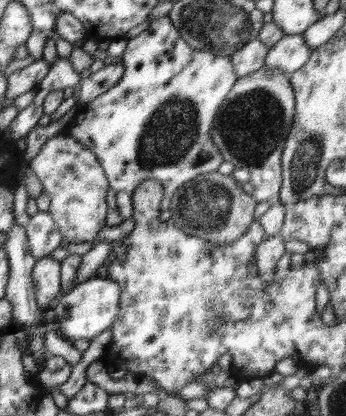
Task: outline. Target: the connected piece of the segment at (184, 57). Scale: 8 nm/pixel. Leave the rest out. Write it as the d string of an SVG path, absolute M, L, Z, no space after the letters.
M168 16L155 19L145 31L128 39L122 65L123 78L116 86L84 104L79 114L72 114L75 122L70 135L97 157L110 188L116 192L116 209L125 220L133 219L133 192L146 180L156 180L163 185L160 210L165 211L170 207L171 197L179 186L200 174L217 171L224 158L212 139L213 121L219 105L238 79L230 57L189 46L179 36Z

